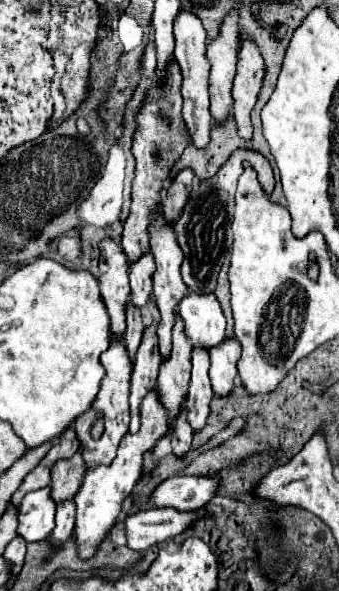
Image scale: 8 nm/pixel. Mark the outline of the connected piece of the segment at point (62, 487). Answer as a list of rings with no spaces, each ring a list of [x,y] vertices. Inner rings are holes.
[[[82,449],[70,459],[56,461],[52,467],[52,499],[56,503],[62,503],[66,499],[74,499],[76,491],[80,489],[80,479],[84,477],[84,459],[82,459]]]

